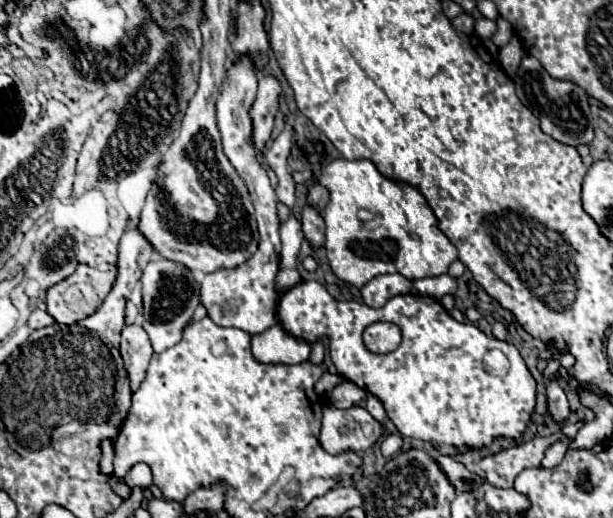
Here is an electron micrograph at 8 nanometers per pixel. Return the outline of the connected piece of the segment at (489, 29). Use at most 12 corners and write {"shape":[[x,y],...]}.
{"shape":[[475,20],[475,32],[481,38],[491,38],[497,30],[493,20]]}

